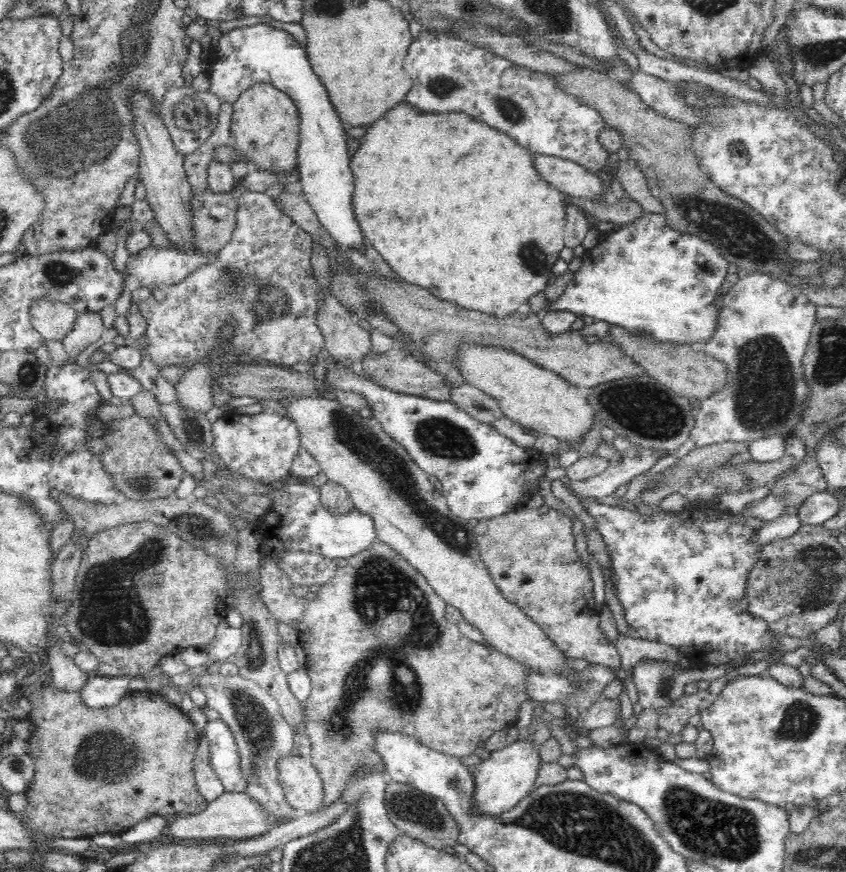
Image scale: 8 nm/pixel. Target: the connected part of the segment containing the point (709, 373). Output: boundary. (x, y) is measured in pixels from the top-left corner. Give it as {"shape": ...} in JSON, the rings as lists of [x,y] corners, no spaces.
{"shape":[[[618,325],[610,326],[609,338],[619,342],[623,350],[646,369],[649,376],[683,398],[703,401],[728,389],[729,376],[732,374],[728,365],[705,350],[696,350],[688,345],[676,346],[672,343],[658,342],[647,336],[637,337]]]}

